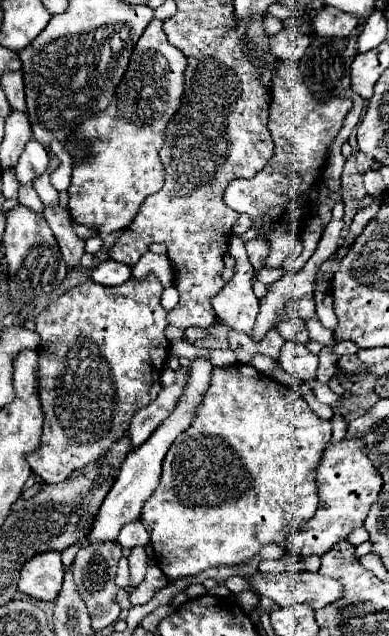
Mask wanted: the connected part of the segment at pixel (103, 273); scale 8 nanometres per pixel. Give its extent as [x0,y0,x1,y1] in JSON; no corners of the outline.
[91,260,131,286]

